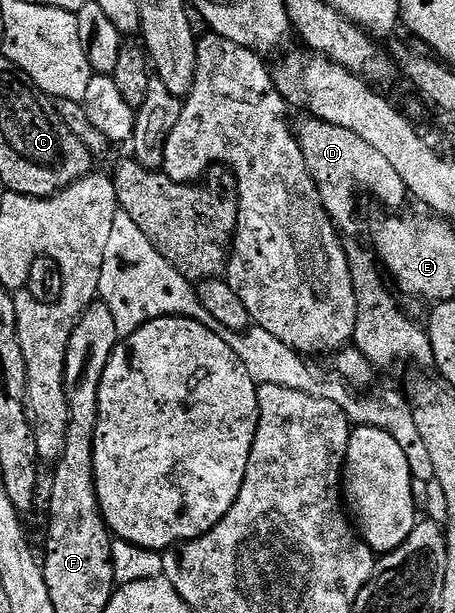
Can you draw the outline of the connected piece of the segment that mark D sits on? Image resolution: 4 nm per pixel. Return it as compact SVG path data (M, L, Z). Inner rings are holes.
M305 116L302 119L301 123L296 123L295 133L299 148L303 152L303 160L307 160L307 168L319 188L319 196L323 200L323 208L327 208L331 220L342 231L353 230L357 226L357 189L360 186L367 193L374 194L383 205L390 206L393 209L390 211L400 211L397 209L404 204L405 198L408 199L410 197L410 192L399 177L399 172L395 172L395 168L391 168L391 163L387 161L387 156L382 156L377 149L371 148L371 144L367 144L367 140L363 140L363 136L357 136L355 132L351 132L347 128L336 126L331 122L325 122L321 118L312 116Z

